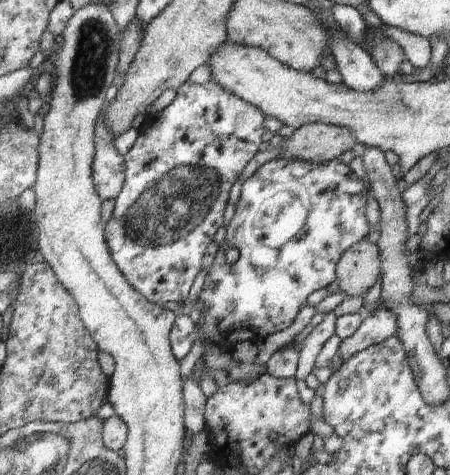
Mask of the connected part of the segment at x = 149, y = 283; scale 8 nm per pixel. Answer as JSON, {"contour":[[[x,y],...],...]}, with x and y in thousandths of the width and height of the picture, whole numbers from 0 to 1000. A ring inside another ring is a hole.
{"contour":[[[458,173],[458,177],[411,175],[393,189],[393,202],[364,232],[347,240],[322,244],[320,259],[309,269],[309,286],[302,301],[289,318],[273,328],[278,339],[278,383],[267,408],[256,419],[256,438],[249,461],[233,474],[233,497],[244,537],[258,556],[267,575],[280,585],[280,592],[338,640],[364,646],[371,636],[411,638],[420,627],[422,608],[436,581],[449,568],[449,549],[462,516],[476,507],[476,497],[484,482],[496,476],[496,455],[502,429],[509,425],[516,392],[536,371],[549,345],[576,320],[576,307],[582,301],[582,282],[589,278],[589,242],[569,227],[569,223],[542,215],[480,173]]]}

